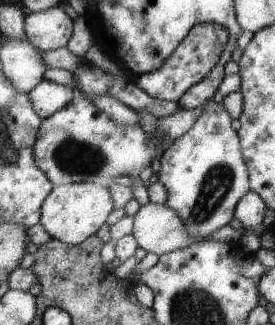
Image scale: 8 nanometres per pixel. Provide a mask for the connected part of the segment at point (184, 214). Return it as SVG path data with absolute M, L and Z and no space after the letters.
M207 100L207 104L203 105L203 112L199 112L191 128L171 142L159 158L157 181L167 190L167 201L164 204L179 216L185 232L193 238L204 240L215 230L228 225L234 218L237 200L249 190L247 168L243 163L237 134L230 126L231 121L221 103Z

